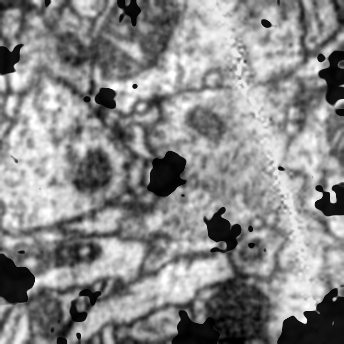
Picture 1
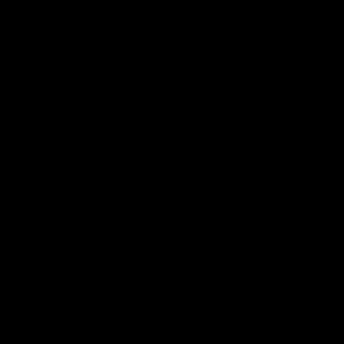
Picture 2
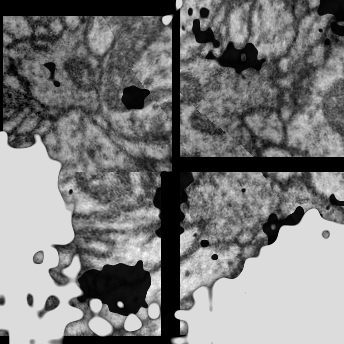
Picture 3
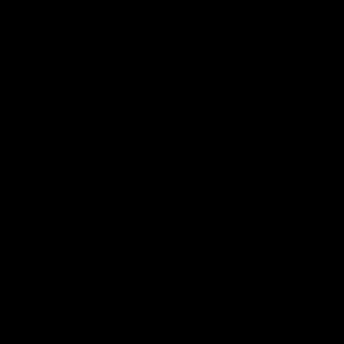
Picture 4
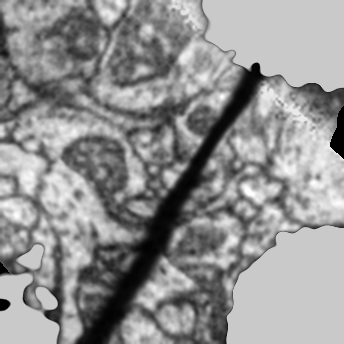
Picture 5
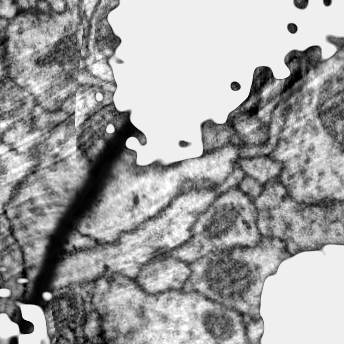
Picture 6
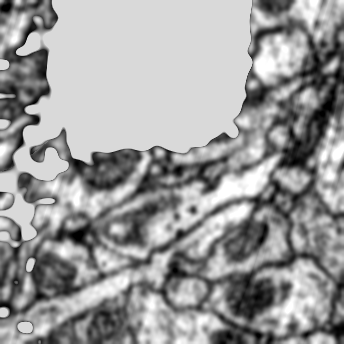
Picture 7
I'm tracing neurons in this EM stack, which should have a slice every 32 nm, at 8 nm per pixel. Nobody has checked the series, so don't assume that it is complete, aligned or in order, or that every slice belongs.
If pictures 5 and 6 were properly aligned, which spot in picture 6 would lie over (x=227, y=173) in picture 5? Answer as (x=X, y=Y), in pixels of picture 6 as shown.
(x=232, y=152)

